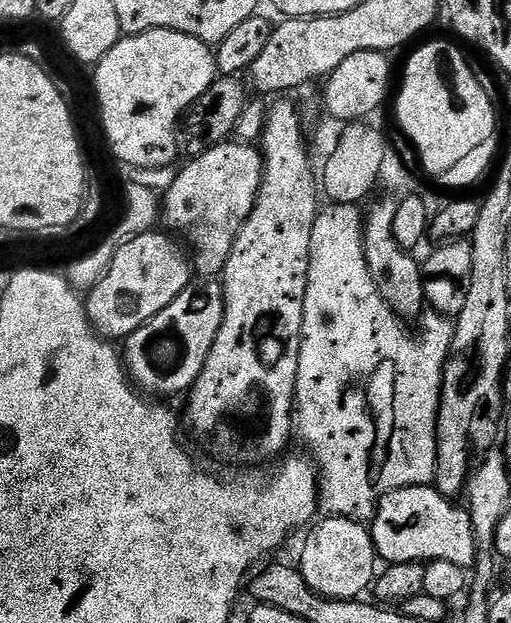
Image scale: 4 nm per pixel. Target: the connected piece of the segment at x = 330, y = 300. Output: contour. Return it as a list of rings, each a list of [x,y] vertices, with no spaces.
[[[336,204],[324,207],[315,217],[313,238],[309,250],[309,270],[307,271],[307,289],[303,303],[303,337],[299,343],[299,361],[297,362],[297,382],[295,383],[295,411],[297,417],[297,436],[309,451],[319,474],[319,507],[327,516],[344,516],[350,520],[370,522],[375,518],[375,509],[379,499],[385,494],[396,492],[399,488],[421,488],[430,485],[435,478],[437,466],[437,414],[439,413],[439,395],[443,385],[443,367],[453,342],[454,323],[439,312],[424,311],[418,317],[419,337],[414,340],[406,323],[387,307],[381,297],[374,294],[363,296],[365,288],[365,265],[363,262],[363,246],[358,239],[351,240],[347,248],[343,248],[343,235],[347,232],[347,216],[357,210],[355,204]]]

